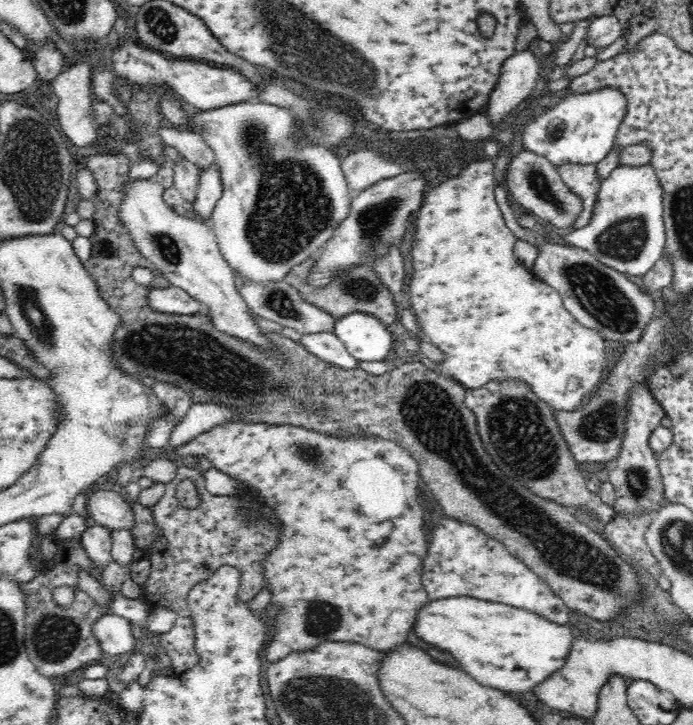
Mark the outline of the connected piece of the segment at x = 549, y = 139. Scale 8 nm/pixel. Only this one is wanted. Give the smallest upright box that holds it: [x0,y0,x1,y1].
[521,89,626,166]

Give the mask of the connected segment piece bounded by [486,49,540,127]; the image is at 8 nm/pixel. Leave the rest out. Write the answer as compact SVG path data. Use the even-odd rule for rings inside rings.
M528 49L509 56L501 66L495 87L489 96L487 117L498 126L508 112L530 97L538 79L538 60Z

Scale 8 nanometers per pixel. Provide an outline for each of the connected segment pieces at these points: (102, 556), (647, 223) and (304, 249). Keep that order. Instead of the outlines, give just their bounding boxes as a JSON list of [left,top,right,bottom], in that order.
[[81,523,112,569],[564,165,665,276],[193,100,354,287]]

